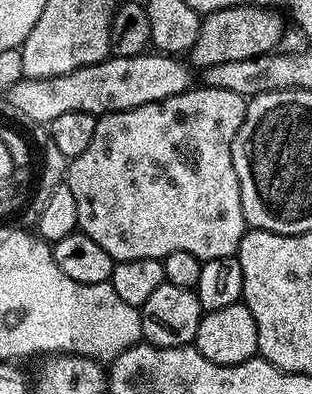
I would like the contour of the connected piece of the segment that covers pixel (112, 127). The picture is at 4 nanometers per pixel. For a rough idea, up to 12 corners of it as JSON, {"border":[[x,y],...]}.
{"border":[[248,101],[105,113],[67,162],[113,262],[233,256]]}

